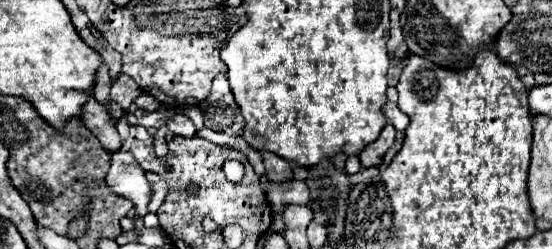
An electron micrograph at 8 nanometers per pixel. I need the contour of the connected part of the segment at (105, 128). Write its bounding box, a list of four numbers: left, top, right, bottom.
[82,98,122,154]

